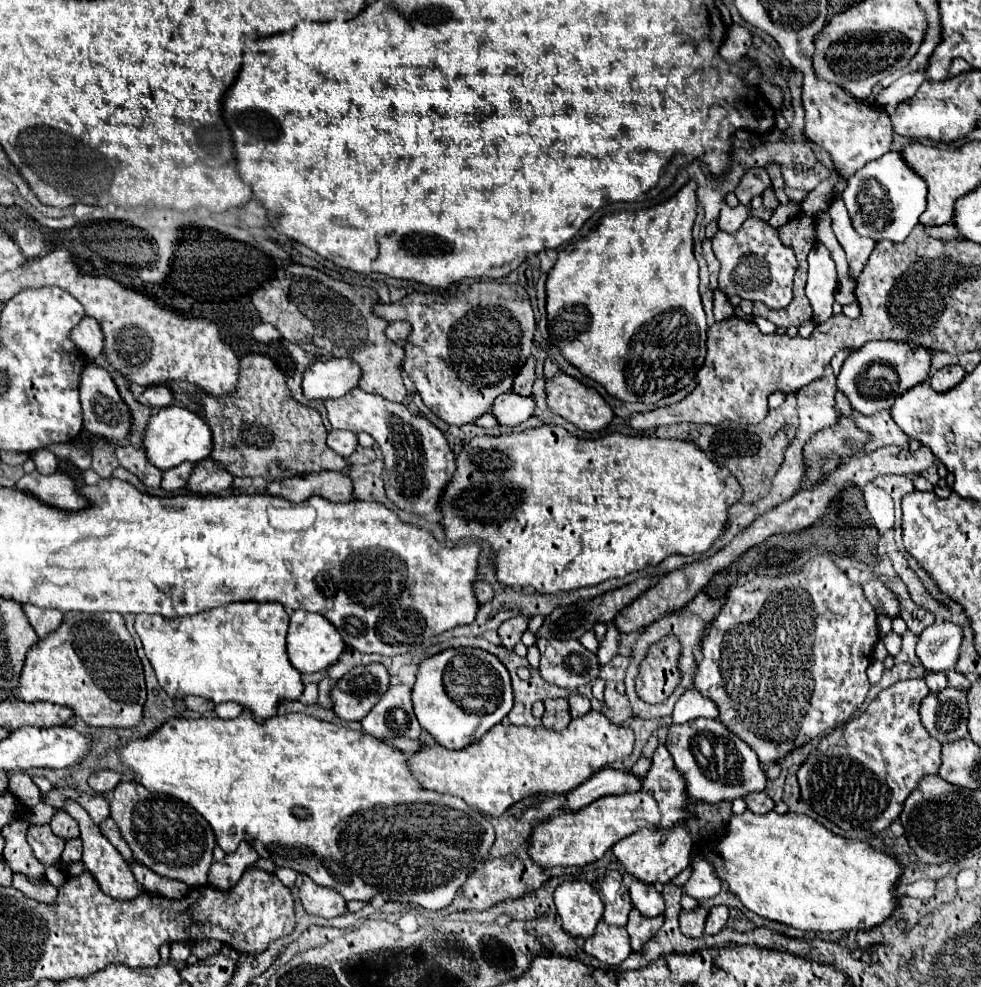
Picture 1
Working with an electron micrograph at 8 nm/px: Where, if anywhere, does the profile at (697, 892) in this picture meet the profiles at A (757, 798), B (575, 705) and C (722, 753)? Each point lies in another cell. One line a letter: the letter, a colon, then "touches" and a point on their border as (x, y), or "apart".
A: apart
B: apart
C: apart

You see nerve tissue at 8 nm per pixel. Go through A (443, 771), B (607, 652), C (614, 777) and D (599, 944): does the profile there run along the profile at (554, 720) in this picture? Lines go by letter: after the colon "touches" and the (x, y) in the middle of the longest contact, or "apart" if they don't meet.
A: touches (555, 729)
B: apart
C: apart
D: apart

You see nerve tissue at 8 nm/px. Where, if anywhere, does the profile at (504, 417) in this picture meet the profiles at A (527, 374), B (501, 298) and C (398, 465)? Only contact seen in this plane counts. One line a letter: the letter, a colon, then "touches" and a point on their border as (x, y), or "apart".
A: touches (519, 394)
B: touches (496, 397)
C: apart

